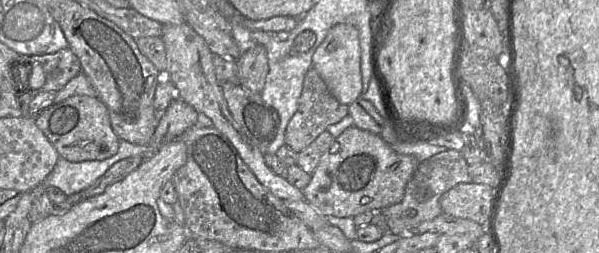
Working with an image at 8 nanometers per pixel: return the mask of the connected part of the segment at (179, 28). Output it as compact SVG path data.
M186 22L179 25L164 25L161 38L165 44L167 56L167 67L164 76L175 85L176 96L210 118L213 126L233 144L241 159L250 168L257 180L275 197L289 201L305 200L302 190L291 185L287 179L275 174L265 164L264 154L235 122L223 96L221 84L216 79L213 63L214 53L205 40Z

